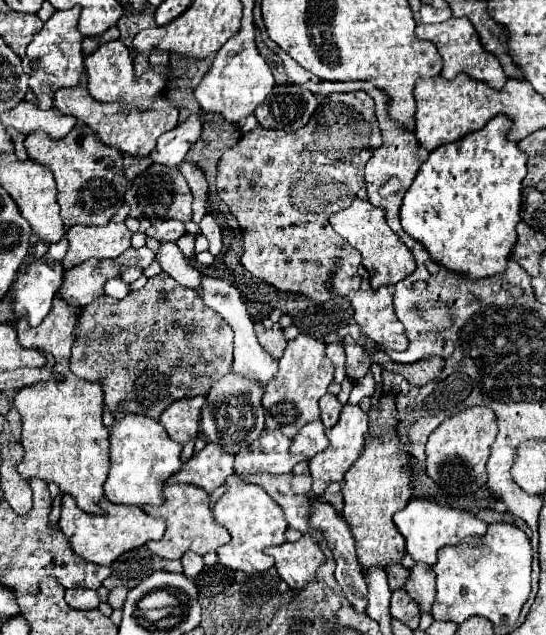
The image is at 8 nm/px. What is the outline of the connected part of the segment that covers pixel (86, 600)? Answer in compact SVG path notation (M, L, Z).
M71 588L65 592L65 602L75 610L93 610L99 606L99 596L95 590Z

